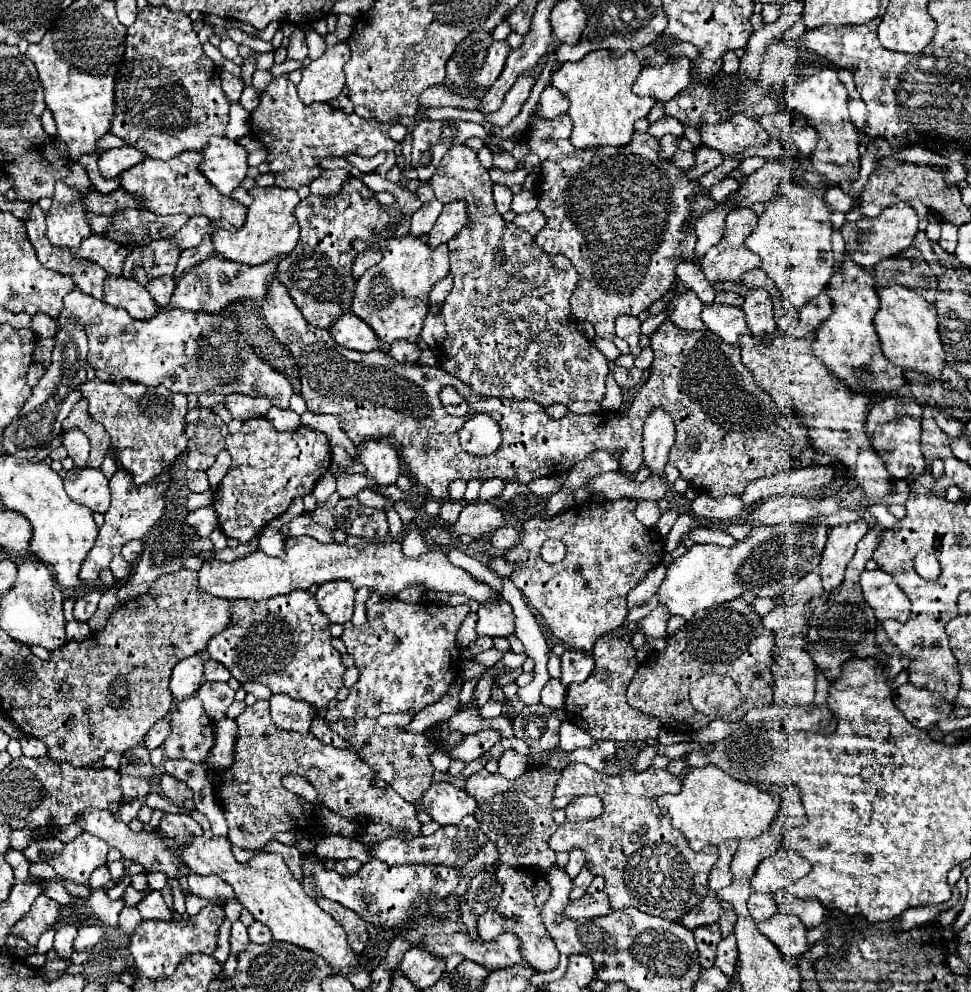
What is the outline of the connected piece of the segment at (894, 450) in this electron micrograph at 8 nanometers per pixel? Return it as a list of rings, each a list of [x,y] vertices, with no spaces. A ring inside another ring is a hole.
[[[884,397],[872,405],[866,417],[866,433],[870,435],[872,447],[880,453],[888,473],[896,479],[906,479],[910,475],[918,477],[926,471],[926,463],[920,453],[920,421],[922,407],[910,397]]]

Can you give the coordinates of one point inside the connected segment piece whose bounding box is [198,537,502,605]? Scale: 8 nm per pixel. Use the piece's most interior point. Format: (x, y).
(382, 566)

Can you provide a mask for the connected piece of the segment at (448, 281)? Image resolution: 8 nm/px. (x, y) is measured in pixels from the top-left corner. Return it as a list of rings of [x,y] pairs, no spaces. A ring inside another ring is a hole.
[[[448,275],[448,277],[444,277],[442,281],[438,281],[438,283],[432,287],[432,291],[430,291],[430,305],[440,305],[440,303],[444,303],[444,299],[446,299],[446,295],[450,293],[452,285],[454,285],[454,275]]]

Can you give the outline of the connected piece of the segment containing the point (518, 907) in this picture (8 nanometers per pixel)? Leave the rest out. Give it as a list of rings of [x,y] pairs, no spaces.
[[[500,863],[496,869],[496,879],[500,881],[504,891],[502,891],[500,903],[494,909],[490,909],[478,917],[480,939],[489,942],[506,931],[516,933],[522,941],[522,951],[524,951],[524,959],[528,961],[528,965],[534,967],[536,971],[552,971],[558,965],[558,949],[540,921],[542,905],[550,897],[550,891],[552,891],[544,873],[540,869],[532,869],[526,865]]]

